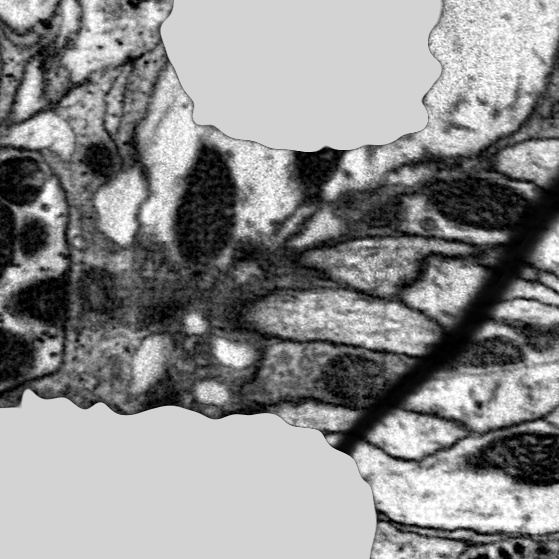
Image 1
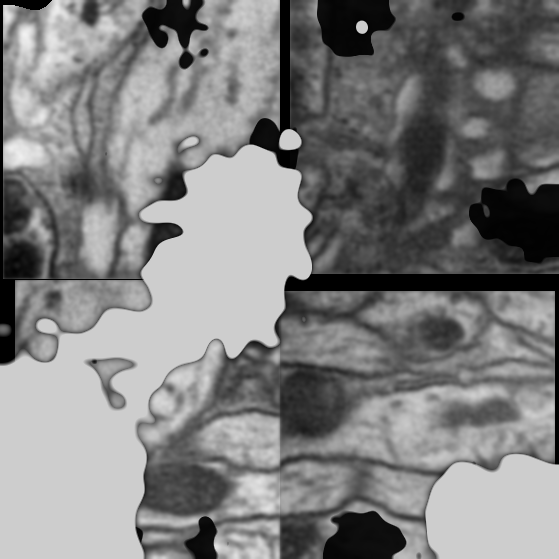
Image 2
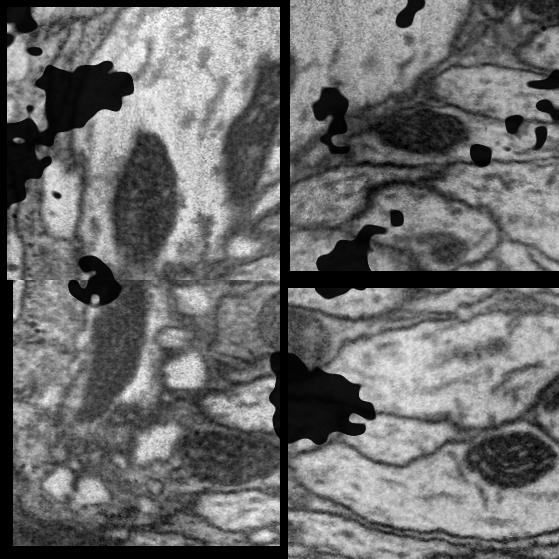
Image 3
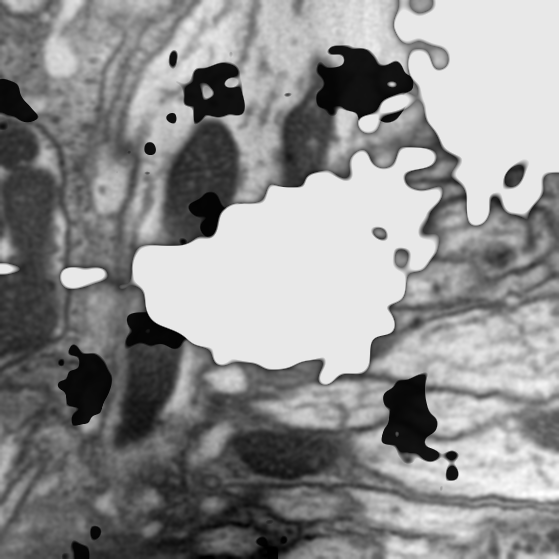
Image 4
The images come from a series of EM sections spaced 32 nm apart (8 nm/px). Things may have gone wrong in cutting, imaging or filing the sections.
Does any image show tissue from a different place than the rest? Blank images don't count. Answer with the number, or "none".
none

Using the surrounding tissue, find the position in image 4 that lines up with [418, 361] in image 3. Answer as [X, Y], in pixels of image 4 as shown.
[469, 341]

